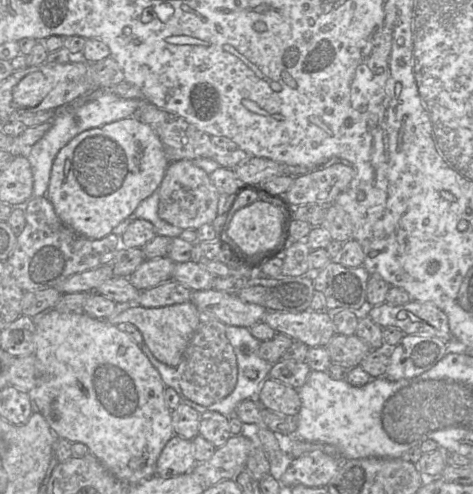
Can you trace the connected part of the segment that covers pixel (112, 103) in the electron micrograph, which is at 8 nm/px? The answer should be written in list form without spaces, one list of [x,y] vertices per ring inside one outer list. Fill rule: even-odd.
[[[105,92],[100,97],[87,102],[79,107],[63,108],[55,110],[56,115],[52,119],[51,128],[45,135],[36,142],[28,155],[33,173],[33,192],[32,197],[45,196],[48,190],[52,165],[58,152],[78,134],[105,124],[125,119],[136,115],[136,112],[146,103],[146,100],[125,99],[112,92]]]

